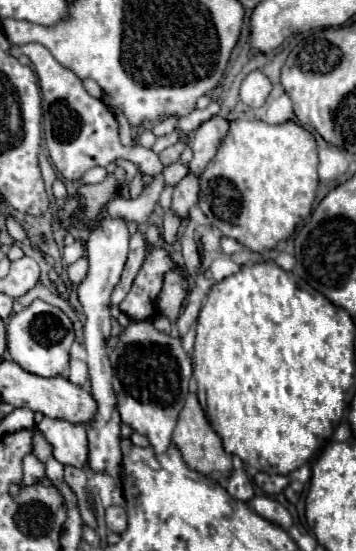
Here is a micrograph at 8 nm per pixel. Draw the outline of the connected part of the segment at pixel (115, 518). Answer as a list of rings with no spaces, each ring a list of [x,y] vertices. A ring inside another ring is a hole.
[[[110,506],[106,508],[106,526],[110,532],[116,532],[116,534],[122,534],[128,526],[126,522],[126,508],[122,506]]]

